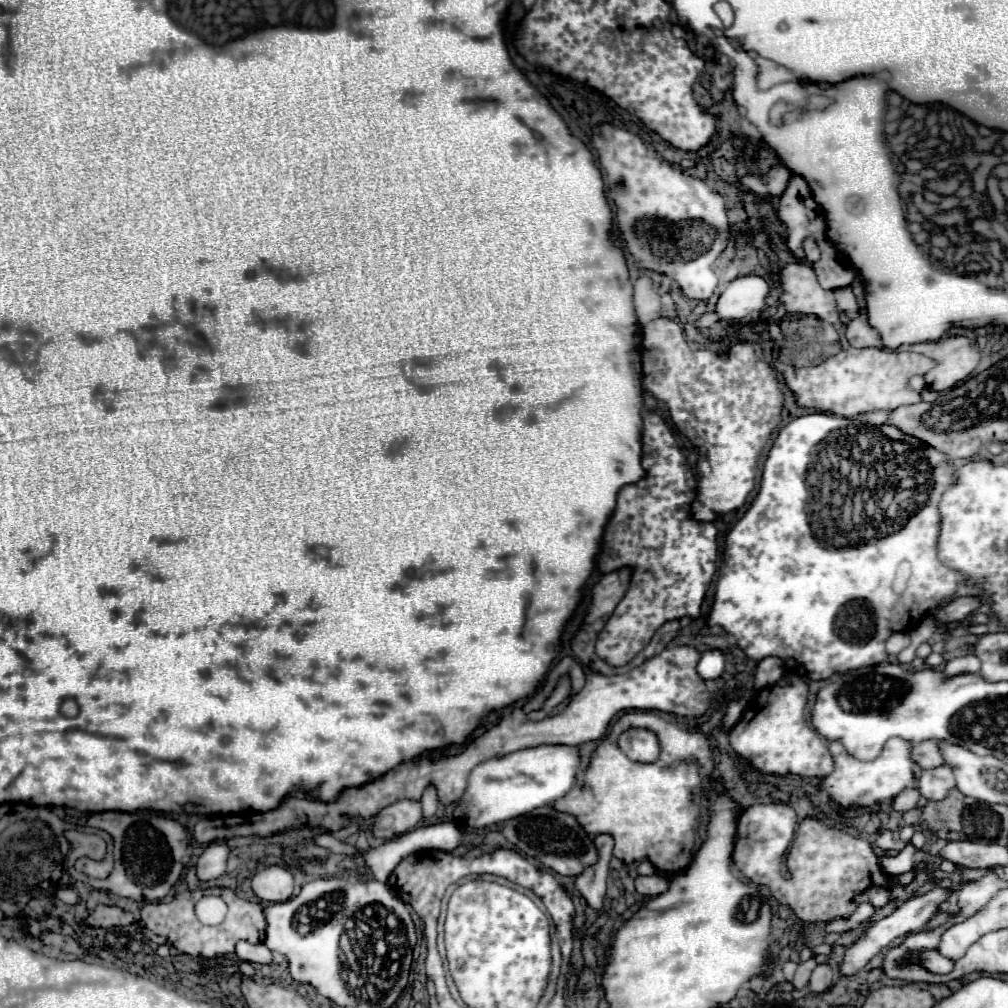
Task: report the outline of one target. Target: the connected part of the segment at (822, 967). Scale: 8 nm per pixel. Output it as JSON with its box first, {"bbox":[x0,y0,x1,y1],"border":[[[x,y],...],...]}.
{"bbox":[809,964,833,992],"border":[[[817,964],[817,968],[813,970],[811,974],[811,980],[809,980],[809,986],[813,992],[823,992],[831,986],[831,980],[833,980],[833,970],[829,964]]]}

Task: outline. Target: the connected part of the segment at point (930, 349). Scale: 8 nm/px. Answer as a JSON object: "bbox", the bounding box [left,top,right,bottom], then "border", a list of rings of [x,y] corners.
{"bbox":[901,336,979,392],"border":[[[965,336],[945,338],[939,342],[925,342],[925,344],[913,344],[905,346],[901,350],[919,352],[927,358],[933,358],[937,362],[935,368],[931,368],[923,378],[929,388],[937,392],[945,392],[955,388],[959,382],[965,382],[979,364],[979,354],[971,346],[971,342]]]}

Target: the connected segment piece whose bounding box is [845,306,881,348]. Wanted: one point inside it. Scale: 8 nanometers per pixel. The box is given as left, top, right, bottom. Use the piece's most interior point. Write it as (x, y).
(860, 335)

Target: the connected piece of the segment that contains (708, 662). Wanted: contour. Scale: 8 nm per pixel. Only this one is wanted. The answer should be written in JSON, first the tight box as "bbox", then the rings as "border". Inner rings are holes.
{"bbox":[697,650,723,680],"border":[[[707,650],[701,654],[697,672],[703,680],[715,680],[723,674],[723,654],[719,650]]]}

